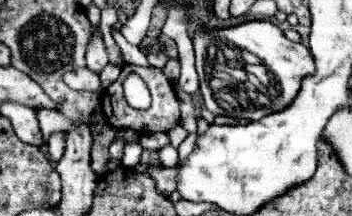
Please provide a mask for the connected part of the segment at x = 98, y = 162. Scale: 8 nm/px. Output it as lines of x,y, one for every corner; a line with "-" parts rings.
106,127
100,135
94,137
92,143
92,169
96,175
102,175
108,167
108,147
114,141
116,129
114,127

